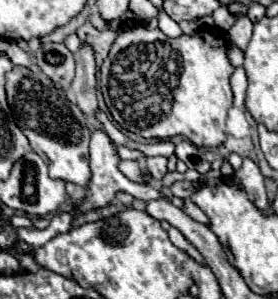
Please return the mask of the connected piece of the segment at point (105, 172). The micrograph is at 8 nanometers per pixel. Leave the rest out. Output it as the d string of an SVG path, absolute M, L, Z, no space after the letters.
M95 128L91 132L91 172L93 172L93 178L89 182L89 188L87 188L87 196L85 196L85 202L79 206L83 212L87 210L93 210L93 208L101 208L101 206L109 206L115 198L115 192L123 191L131 194L134 198L144 201L154 200L159 198L161 192L157 192L153 186L143 186L143 184L137 184L137 182L131 182L121 170L119 170L119 154L117 154L117 146L115 142L107 136L105 130L101 128Z

